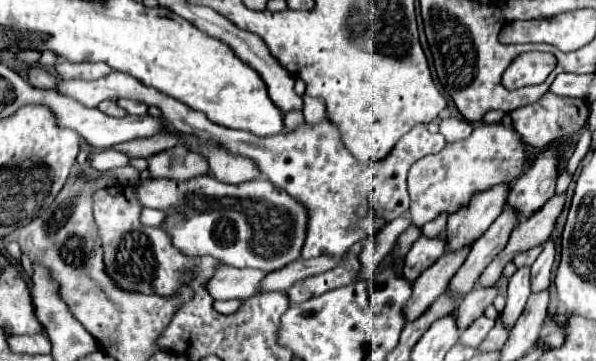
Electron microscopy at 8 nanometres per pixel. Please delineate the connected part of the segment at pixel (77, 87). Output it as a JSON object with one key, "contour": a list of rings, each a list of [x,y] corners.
{"contour":[[[30,69],[28,81],[40,89],[62,91],[62,95],[78,99],[86,107],[96,107],[102,101],[98,109],[110,117],[126,117],[126,111],[122,111],[122,107],[118,107],[116,101],[104,101],[104,99],[130,97],[146,105],[156,105],[162,111],[162,117],[178,133],[194,135],[202,141],[216,143],[232,155],[250,157],[250,161],[256,163],[258,171],[270,183],[274,183],[278,189],[286,191],[290,197],[294,197],[306,207],[308,227],[306,227],[306,241],[300,255],[302,259],[312,259],[318,255],[342,255],[354,243],[375,235],[386,223],[406,213],[410,207],[410,199],[406,191],[406,177],[408,177],[410,165],[446,147],[446,139],[440,133],[434,135],[428,131],[426,125],[418,125],[410,129],[394,145],[394,151],[390,151],[386,159],[378,163],[358,163],[358,159],[354,159],[354,155],[350,155],[350,151],[342,147],[342,139],[338,135],[336,123],[330,123],[328,119],[320,123],[302,123],[298,125],[298,129],[290,133],[278,133],[274,137],[256,137],[256,135],[250,135],[248,131],[216,125],[206,115],[192,111],[178,99],[164,95],[158,89],[140,83],[132,75],[118,73],[118,71],[112,71],[108,77],[102,77],[96,81],[82,81],[82,79],[62,81],[42,69]]]}

